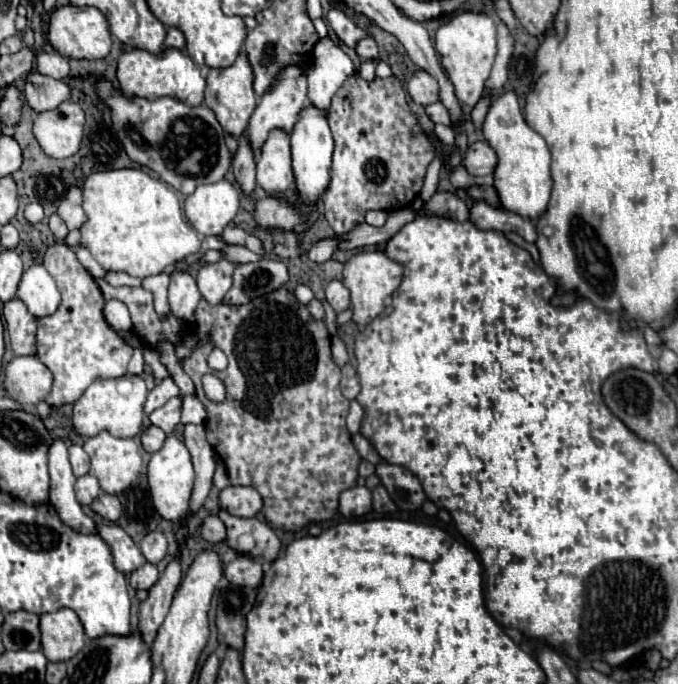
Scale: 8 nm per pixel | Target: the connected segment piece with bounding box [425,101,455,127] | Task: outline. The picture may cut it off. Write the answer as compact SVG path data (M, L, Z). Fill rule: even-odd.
M441 101L427 105L427 107L425 107L425 113L429 115L429 119L431 119L433 123L443 123L443 125L447 125L447 127L453 127L453 125L455 125L451 113L445 109L445 105L441 105Z

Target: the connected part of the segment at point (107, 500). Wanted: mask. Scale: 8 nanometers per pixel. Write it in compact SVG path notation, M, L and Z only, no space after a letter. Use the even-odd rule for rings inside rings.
M101 493L93 503L91 503L91 509L95 513L99 513L103 519L109 519L109 521L117 521L119 515L121 515L121 503L115 495L109 495L109 493Z

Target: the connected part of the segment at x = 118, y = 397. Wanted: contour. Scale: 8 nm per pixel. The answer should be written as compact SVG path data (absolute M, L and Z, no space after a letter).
M123 375L119 379L93 381L73 407L73 425L81 437L95 437L99 431L109 431L115 437L135 437L141 433L143 403L147 397L145 381L137 375Z

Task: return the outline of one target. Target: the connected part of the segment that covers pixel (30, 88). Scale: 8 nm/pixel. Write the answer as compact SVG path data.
M29 73L25 79L25 87L23 87L23 95L27 105L41 113L41 111L49 111L55 109L59 103L69 99L69 87L63 81L57 81L53 77L41 75L41 73Z

